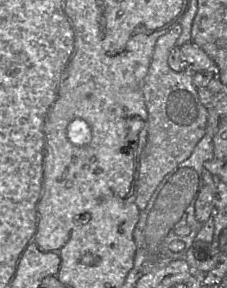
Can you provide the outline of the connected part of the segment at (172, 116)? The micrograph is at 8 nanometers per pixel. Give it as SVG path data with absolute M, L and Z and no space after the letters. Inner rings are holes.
M176 24L166 34L158 38L148 73L143 80L142 91L148 111L148 135L146 145L140 157L137 185L136 205L141 211L146 208L163 179L179 164L189 158L196 145L206 134L208 110L200 102L198 88L193 83L193 73L189 71L175 72L168 64L169 53L176 46L176 41L181 33L181 25Z

